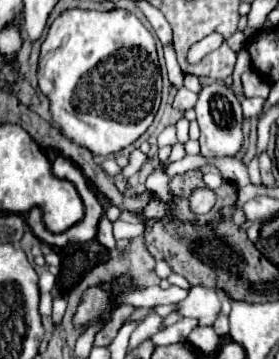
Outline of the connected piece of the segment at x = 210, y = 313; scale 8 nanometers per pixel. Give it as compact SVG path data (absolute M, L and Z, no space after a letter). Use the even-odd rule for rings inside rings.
M195 285L191 287L189 295L177 303L177 311L183 317L195 317L199 325L213 325L217 313L221 311L221 301L215 289Z

